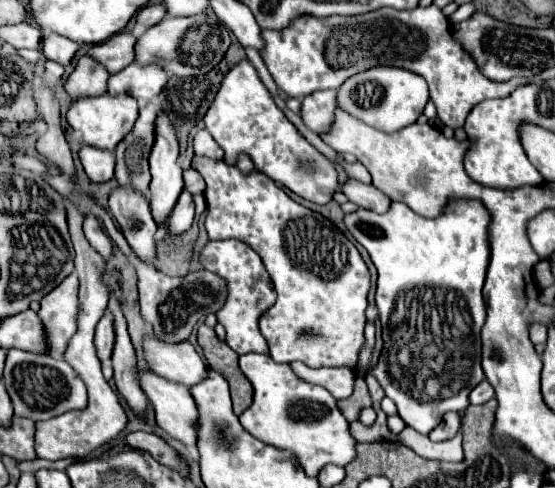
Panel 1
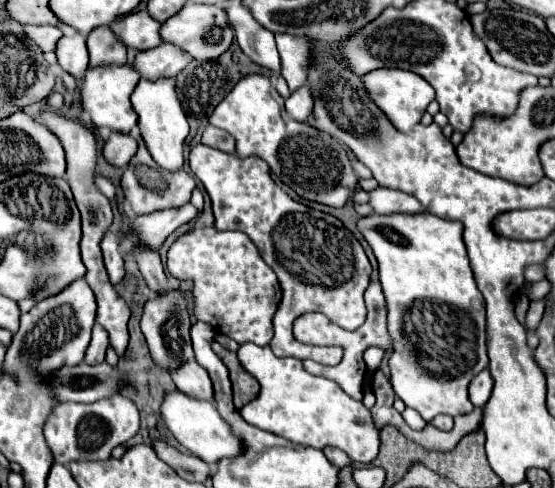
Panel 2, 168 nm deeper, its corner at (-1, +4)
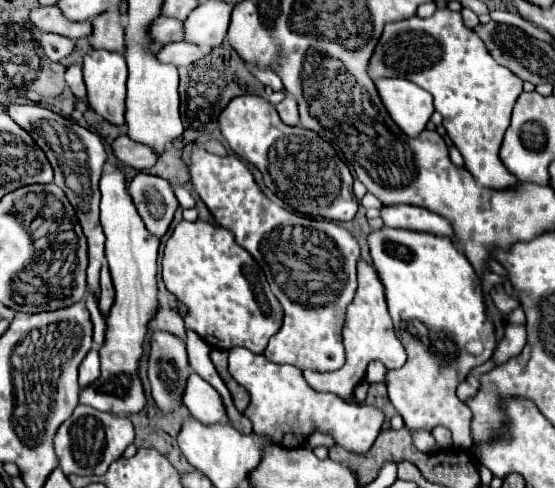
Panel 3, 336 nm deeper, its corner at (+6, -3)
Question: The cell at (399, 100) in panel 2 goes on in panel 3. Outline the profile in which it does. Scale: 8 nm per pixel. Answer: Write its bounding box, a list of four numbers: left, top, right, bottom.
[374,79,434,137]

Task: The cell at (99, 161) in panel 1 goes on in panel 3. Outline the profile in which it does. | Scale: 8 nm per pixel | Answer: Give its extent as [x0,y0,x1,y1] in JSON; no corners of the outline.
[112,135,158,171]

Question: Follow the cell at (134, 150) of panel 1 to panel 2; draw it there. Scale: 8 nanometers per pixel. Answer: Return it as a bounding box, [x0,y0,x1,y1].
[121,134,195,214]

